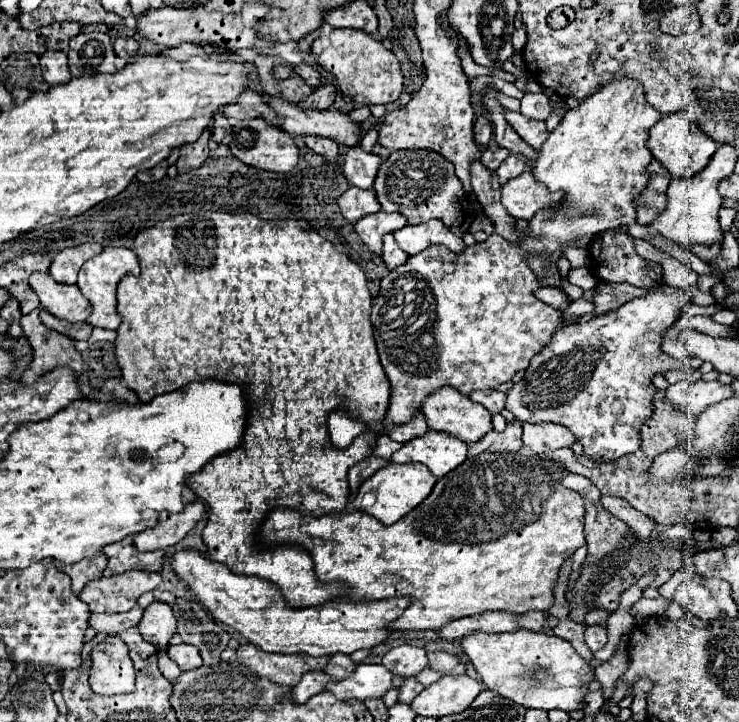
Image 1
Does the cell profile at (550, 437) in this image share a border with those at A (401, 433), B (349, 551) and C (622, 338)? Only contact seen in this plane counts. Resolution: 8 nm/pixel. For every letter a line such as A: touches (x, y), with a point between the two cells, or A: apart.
A: apart
B: touches (536, 453)
C: touches (554, 422)

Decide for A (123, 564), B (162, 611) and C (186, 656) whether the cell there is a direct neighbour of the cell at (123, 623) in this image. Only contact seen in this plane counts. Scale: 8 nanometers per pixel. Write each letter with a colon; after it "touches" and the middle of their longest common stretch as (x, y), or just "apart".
A: apart
B: touches (140, 619)
C: apart

